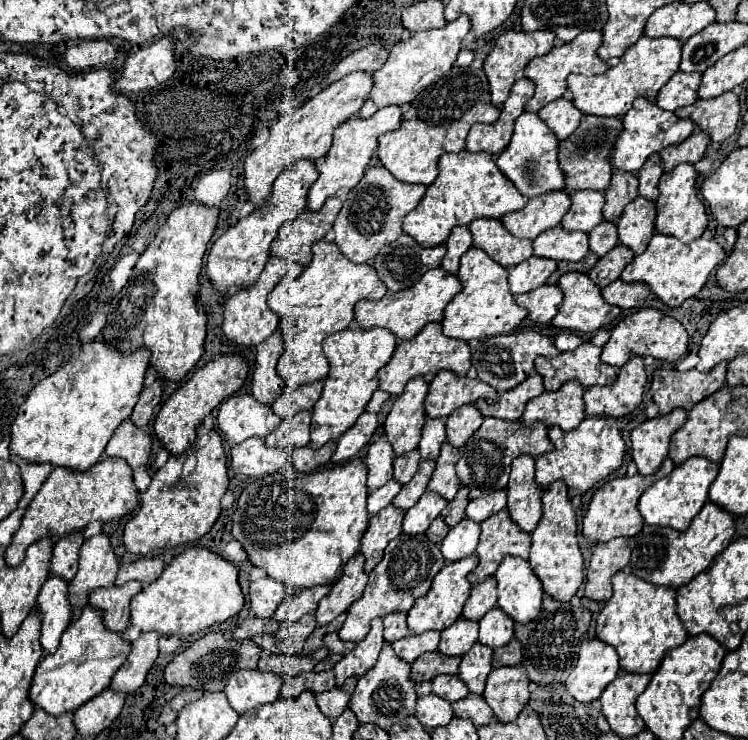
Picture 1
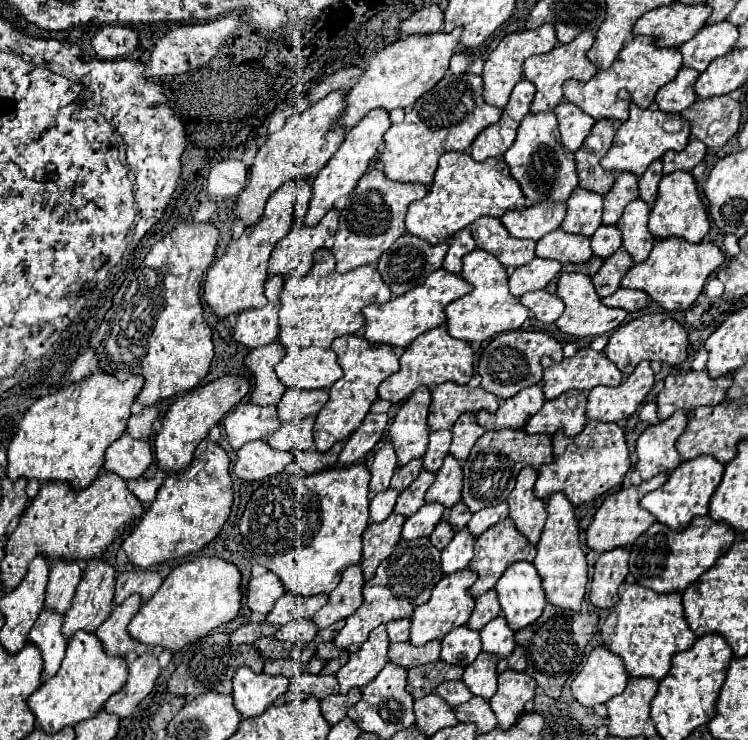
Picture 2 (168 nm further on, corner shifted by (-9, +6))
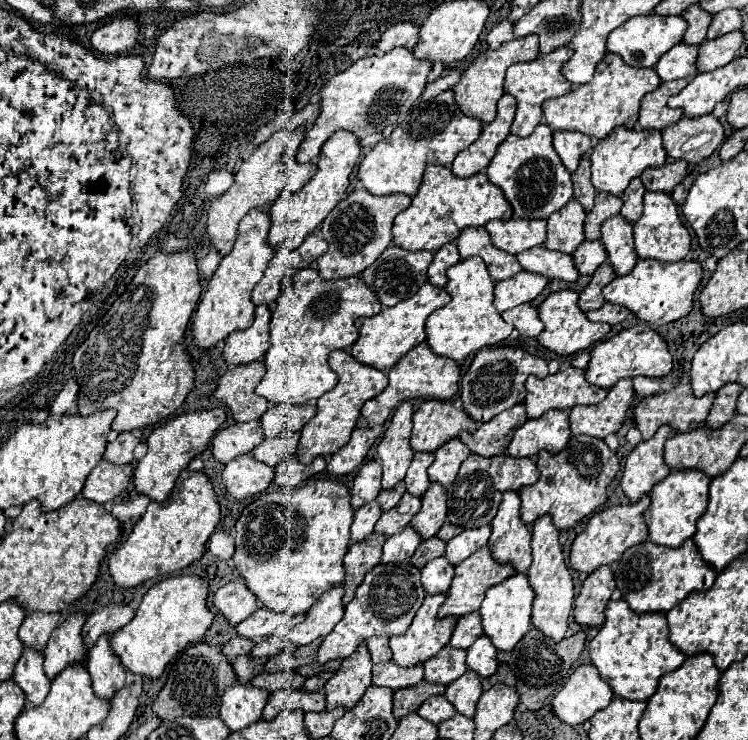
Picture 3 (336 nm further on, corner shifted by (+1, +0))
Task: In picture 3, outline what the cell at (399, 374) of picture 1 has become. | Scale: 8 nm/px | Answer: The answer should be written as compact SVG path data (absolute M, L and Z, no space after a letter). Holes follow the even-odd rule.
M426 342L414 346L410 352L406 352L406 356L402 356L394 364L394 368L390 368L388 378L390 378L390 384L378 396L370 398L362 406L362 416L368 420L370 428L384 424L390 418L392 410L398 408L398 404L404 400L414 400L414 398L452 400L460 390L460 368L458 368L458 364L450 358L442 358L442 356L434 354Z

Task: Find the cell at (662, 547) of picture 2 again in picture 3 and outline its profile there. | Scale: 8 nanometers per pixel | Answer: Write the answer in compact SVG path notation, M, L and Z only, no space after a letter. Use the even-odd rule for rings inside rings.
M688 538L680 548L660 546L650 540L640 542L628 548L622 558L612 564L612 572L616 586L624 594L624 600L636 612L668 612L690 592L710 590L718 574L716 568L702 558L692 538Z

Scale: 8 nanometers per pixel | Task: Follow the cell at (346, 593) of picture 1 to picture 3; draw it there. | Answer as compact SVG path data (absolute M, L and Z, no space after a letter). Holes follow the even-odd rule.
M338 584L330 588L322 598L306 612L306 620L292 628L292 634L288 642L296 646L304 646L314 642L320 636L326 636L332 632L332 628L342 620L344 616L344 584Z

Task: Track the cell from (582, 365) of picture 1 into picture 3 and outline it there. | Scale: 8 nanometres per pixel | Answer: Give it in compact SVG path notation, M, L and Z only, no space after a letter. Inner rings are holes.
M560 368L556 374L538 378L530 376L526 380L526 414L528 418L538 418L552 408L574 408L578 404L598 404L606 398L606 390L592 386L586 380L586 370L582 368Z

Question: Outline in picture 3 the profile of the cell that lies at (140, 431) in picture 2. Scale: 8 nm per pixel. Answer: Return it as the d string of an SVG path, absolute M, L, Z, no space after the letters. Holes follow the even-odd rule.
M122 432L116 440L112 440L104 452L104 458L110 458L114 464L128 464L132 462L134 446L140 442L140 438L134 432Z

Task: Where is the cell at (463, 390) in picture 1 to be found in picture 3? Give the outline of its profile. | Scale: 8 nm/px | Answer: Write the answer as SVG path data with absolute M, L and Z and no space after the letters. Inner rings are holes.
M424 400L414 412L410 444L418 452L434 452L462 430L476 432L478 422L454 400Z

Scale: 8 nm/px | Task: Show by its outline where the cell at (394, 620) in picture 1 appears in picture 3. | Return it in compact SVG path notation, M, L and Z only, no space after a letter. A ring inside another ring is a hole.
M374 636L366 642L370 654L372 654L372 660L374 664L376 662L388 662L392 658L392 650L390 650L390 644L388 644L388 636Z

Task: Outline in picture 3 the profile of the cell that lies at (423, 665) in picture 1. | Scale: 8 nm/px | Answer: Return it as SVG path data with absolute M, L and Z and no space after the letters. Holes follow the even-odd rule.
M418 682L416 686L408 686L402 690L394 690L394 716L400 720L402 716L416 712L420 704L436 694L444 694L446 686L442 684L432 684L432 682Z

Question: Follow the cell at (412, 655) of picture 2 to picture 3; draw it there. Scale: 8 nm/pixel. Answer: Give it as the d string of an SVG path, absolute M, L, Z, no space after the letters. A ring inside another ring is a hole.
M378 662L372 668L372 684L386 686L392 690L414 686L424 678L424 664L398 666L396 662Z

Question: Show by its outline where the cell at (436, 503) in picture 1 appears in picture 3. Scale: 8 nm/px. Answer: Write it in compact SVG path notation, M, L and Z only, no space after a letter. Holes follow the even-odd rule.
M406 526L406 530L402 530L400 534L394 534L386 540L382 562L398 564L404 558L410 558L414 554L414 550L418 548L418 544L420 544L420 534L414 530L414 526Z

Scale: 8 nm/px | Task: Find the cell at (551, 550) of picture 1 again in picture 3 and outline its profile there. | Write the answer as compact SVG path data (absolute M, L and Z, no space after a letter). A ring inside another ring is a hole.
M542 516L532 524L532 564L528 568L528 580L536 594L532 606L532 624L540 628L546 636L562 640L568 630L568 618L574 600L574 580L570 568L564 560L562 546L558 542L558 530L554 528L550 516Z

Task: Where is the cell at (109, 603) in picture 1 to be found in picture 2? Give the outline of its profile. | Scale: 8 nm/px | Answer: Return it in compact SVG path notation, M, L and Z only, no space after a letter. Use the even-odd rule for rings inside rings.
M132 594L128 600L116 606L110 618L96 630L96 636L100 638L106 654L126 658L134 650L134 640L128 636L126 626L136 616L138 608L140 608L140 596Z

